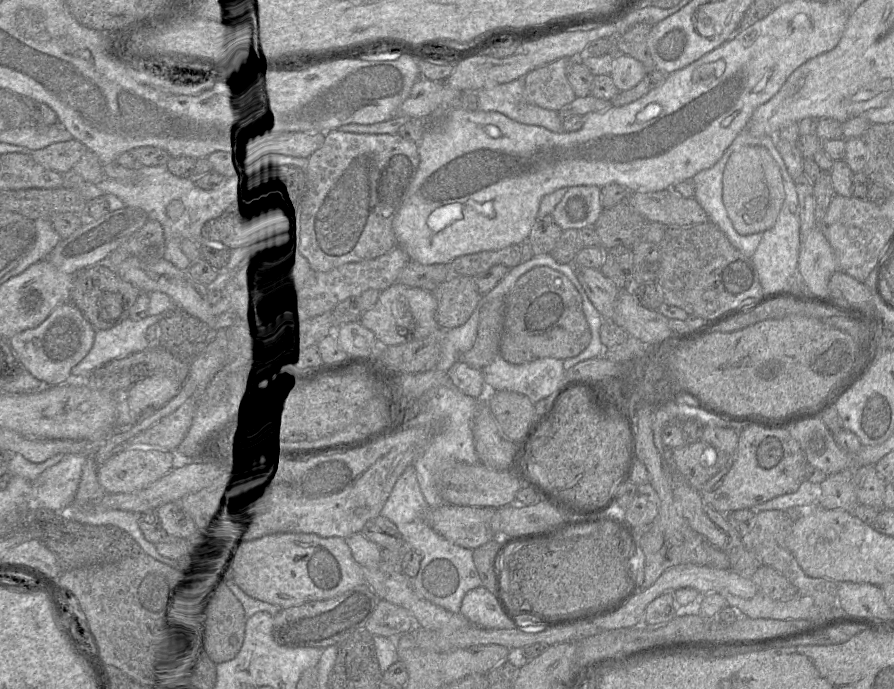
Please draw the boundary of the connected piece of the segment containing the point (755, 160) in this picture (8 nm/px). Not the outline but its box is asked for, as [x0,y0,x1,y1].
[722,146,785,235]

